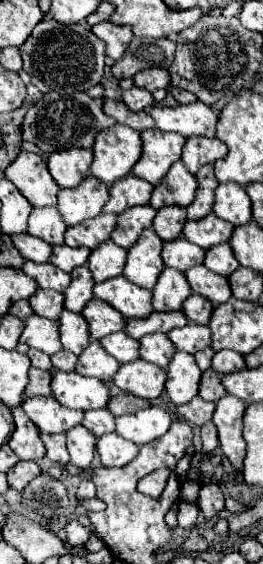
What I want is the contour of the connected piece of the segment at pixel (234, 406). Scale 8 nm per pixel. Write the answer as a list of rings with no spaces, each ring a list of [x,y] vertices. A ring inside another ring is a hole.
[[[225,395],[215,403],[215,413],[213,413],[213,423],[219,431],[219,445],[225,453],[225,457],[231,461],[231,465],[241,471],[243,467],[243,457],[245,457],[245,441],[241,433],[241,417],[245,413],[247,405],[233,397]]]

